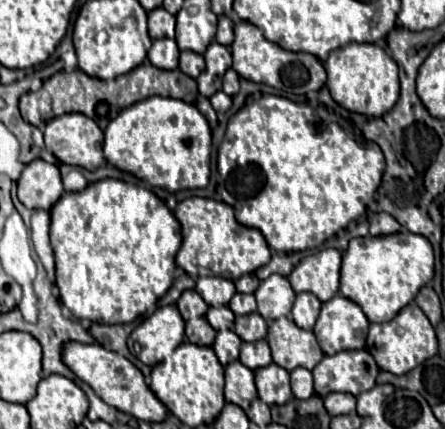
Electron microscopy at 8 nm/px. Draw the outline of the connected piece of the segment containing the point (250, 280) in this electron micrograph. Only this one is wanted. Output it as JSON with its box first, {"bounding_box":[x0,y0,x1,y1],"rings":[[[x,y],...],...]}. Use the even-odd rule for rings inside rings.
{"bounding_box":[235,273,259,293],"rings":[[[247,273],[247,275],[239,277],[239,279],[235,279],[235,287],[237,287],[239,293],[255,293],[257,285],[259,285],[259,279],[253,273]]]}

